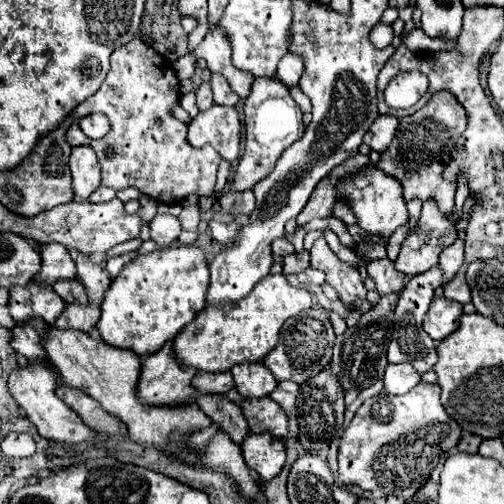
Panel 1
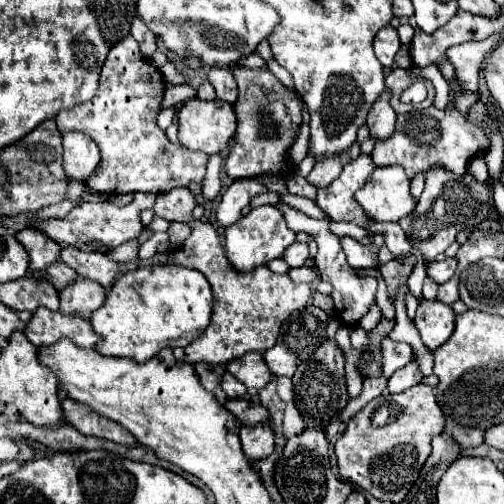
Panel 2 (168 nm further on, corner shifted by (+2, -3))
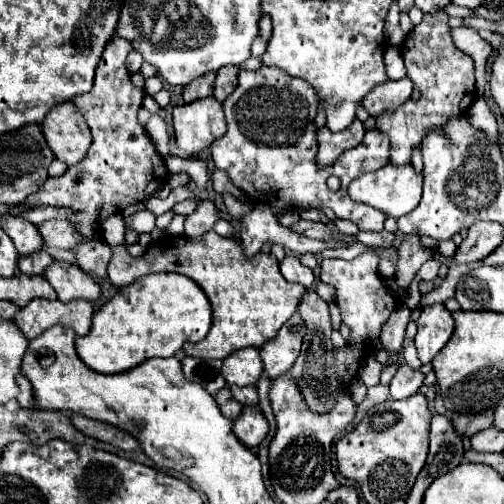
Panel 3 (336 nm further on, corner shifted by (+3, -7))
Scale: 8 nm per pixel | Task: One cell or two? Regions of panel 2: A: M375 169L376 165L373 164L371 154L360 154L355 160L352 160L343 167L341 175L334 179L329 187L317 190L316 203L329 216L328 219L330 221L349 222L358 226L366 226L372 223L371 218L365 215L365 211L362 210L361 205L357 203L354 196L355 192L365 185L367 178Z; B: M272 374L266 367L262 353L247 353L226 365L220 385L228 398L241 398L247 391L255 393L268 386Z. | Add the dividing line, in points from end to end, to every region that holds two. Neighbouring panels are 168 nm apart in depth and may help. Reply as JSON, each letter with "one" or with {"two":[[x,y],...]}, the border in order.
{"A":"one","B":{"two":[[225,370],[228,370],[248,390]]}}

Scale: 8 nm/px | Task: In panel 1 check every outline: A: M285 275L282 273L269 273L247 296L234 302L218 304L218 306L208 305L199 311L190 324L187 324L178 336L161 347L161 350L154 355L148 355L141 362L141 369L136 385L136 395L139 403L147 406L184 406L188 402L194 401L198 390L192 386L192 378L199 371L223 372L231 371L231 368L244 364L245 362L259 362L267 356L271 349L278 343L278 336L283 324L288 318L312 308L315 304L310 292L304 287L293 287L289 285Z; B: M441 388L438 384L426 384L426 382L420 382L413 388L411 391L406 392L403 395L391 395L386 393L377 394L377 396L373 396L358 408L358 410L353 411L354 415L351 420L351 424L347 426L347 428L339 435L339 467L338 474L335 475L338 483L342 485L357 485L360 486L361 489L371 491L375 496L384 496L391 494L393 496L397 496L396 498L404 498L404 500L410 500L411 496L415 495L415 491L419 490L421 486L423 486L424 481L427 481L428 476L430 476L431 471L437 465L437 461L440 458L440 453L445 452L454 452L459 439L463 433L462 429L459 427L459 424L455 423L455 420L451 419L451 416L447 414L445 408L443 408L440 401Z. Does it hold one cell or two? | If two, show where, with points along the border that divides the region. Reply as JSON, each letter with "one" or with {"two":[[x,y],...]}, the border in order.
{"A":{"two":[[172,341],[173,354],[182,363],[196,367],[199,370]]},"B":"one"}

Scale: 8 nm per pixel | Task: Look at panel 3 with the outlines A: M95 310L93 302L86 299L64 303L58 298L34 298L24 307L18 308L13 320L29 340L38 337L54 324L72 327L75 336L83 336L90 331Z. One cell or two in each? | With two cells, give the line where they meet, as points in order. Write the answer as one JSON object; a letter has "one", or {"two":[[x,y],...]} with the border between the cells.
{"A":"one"}

